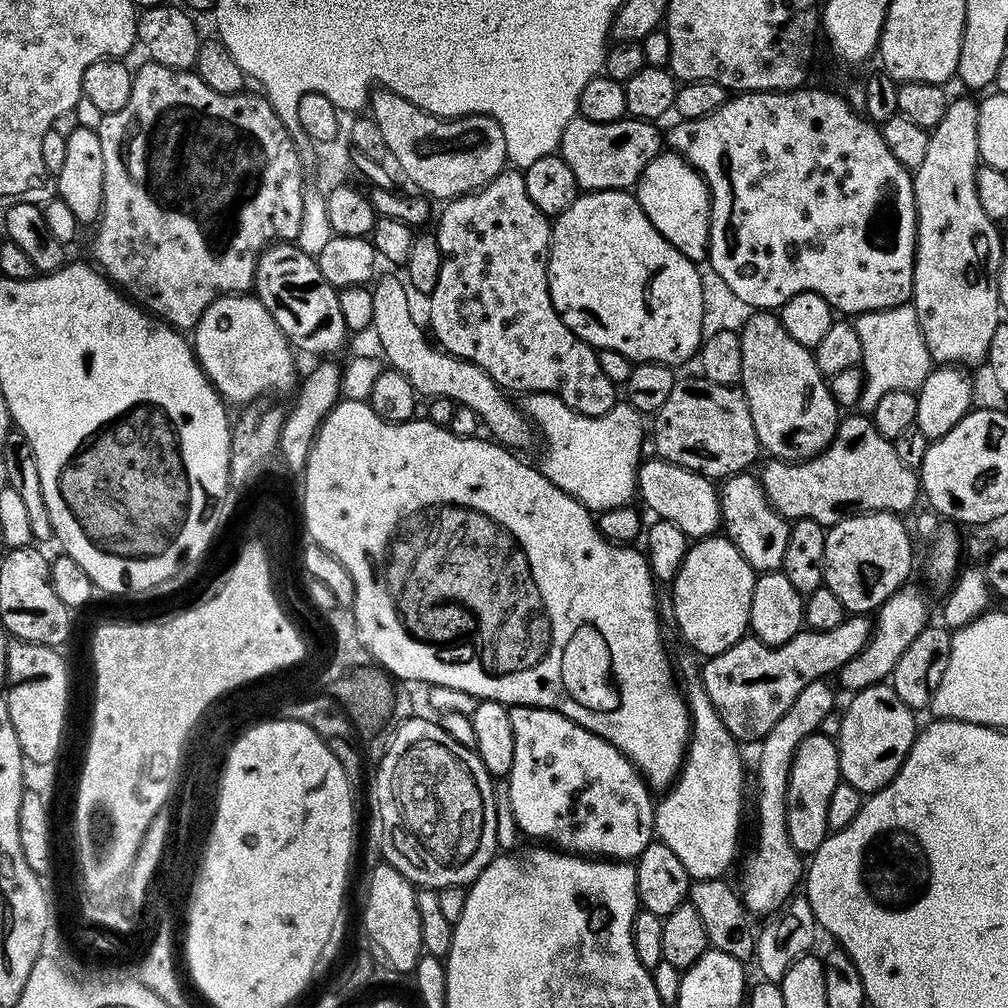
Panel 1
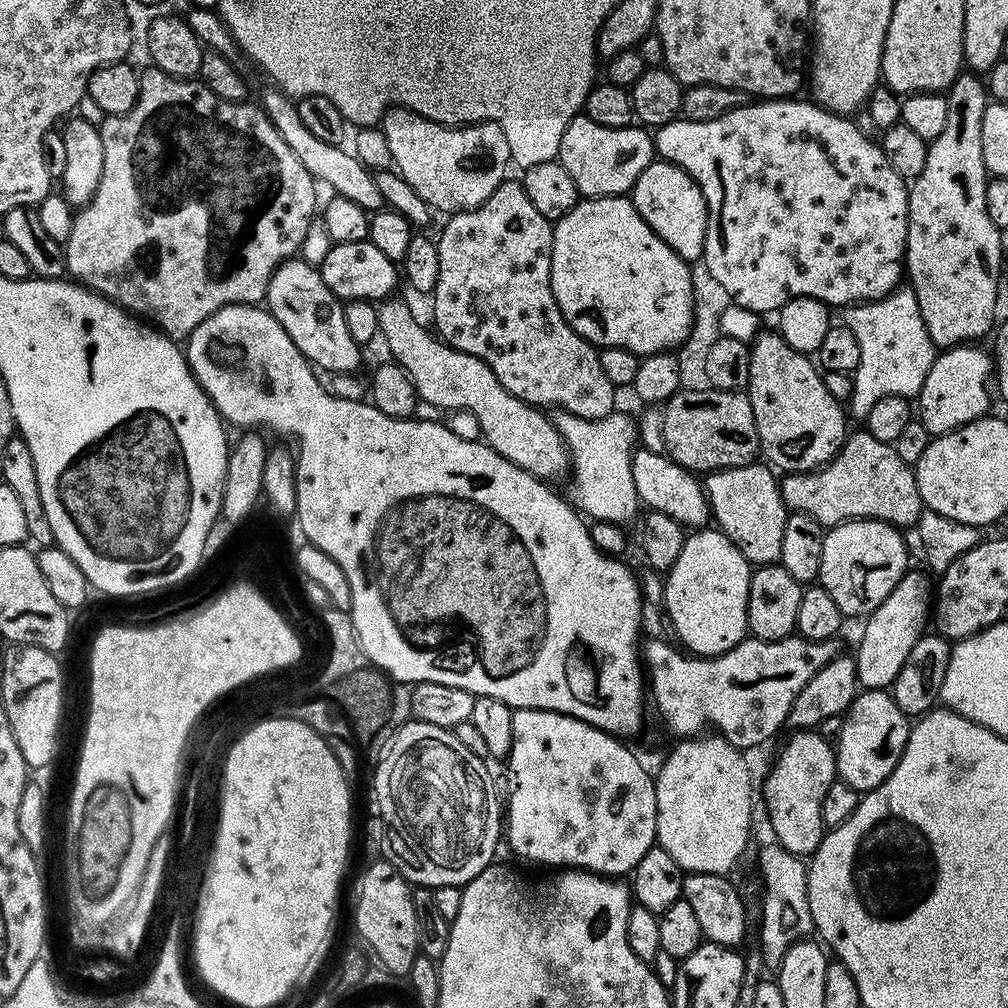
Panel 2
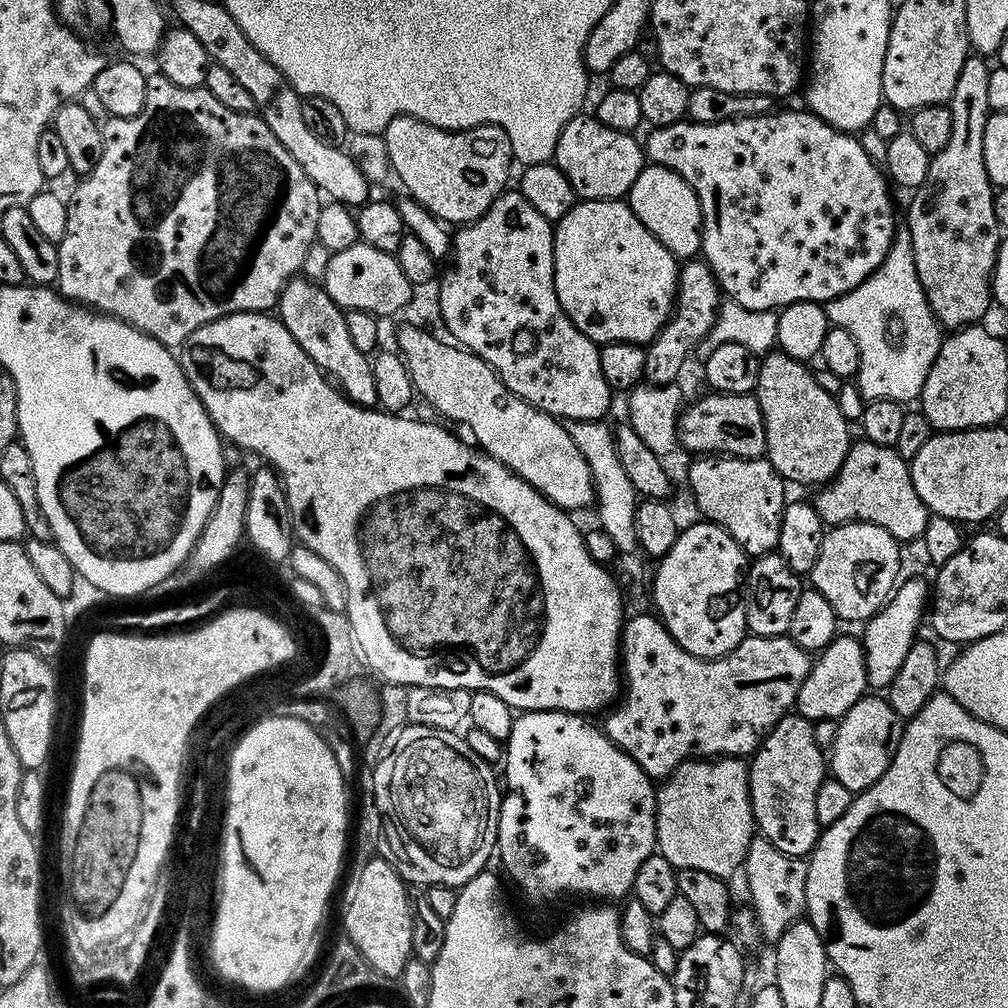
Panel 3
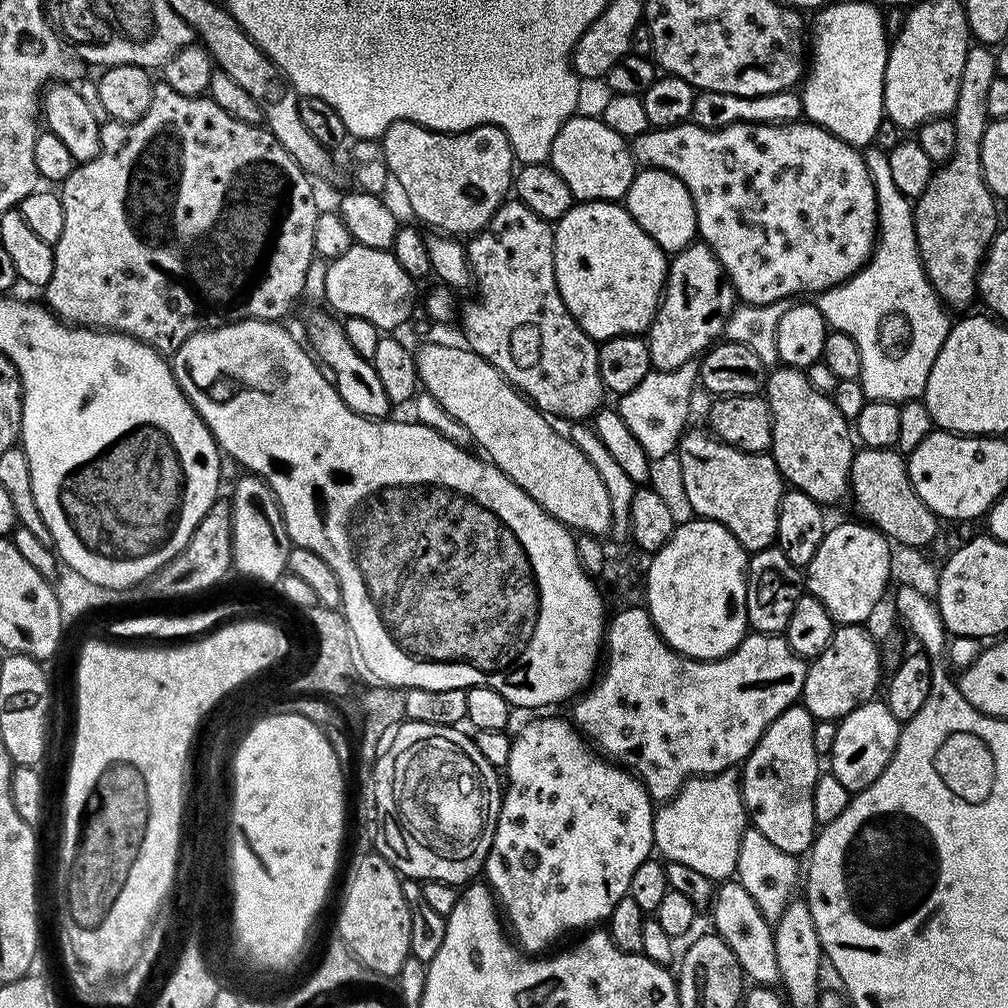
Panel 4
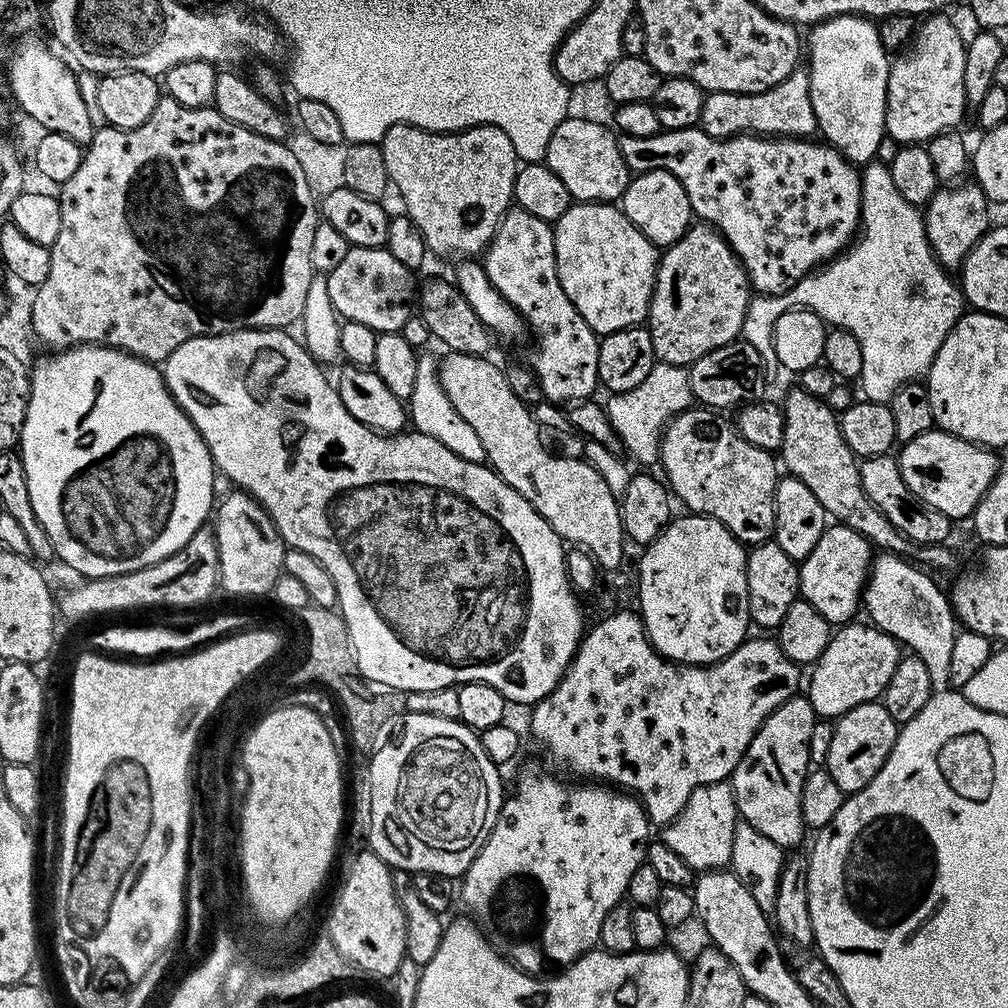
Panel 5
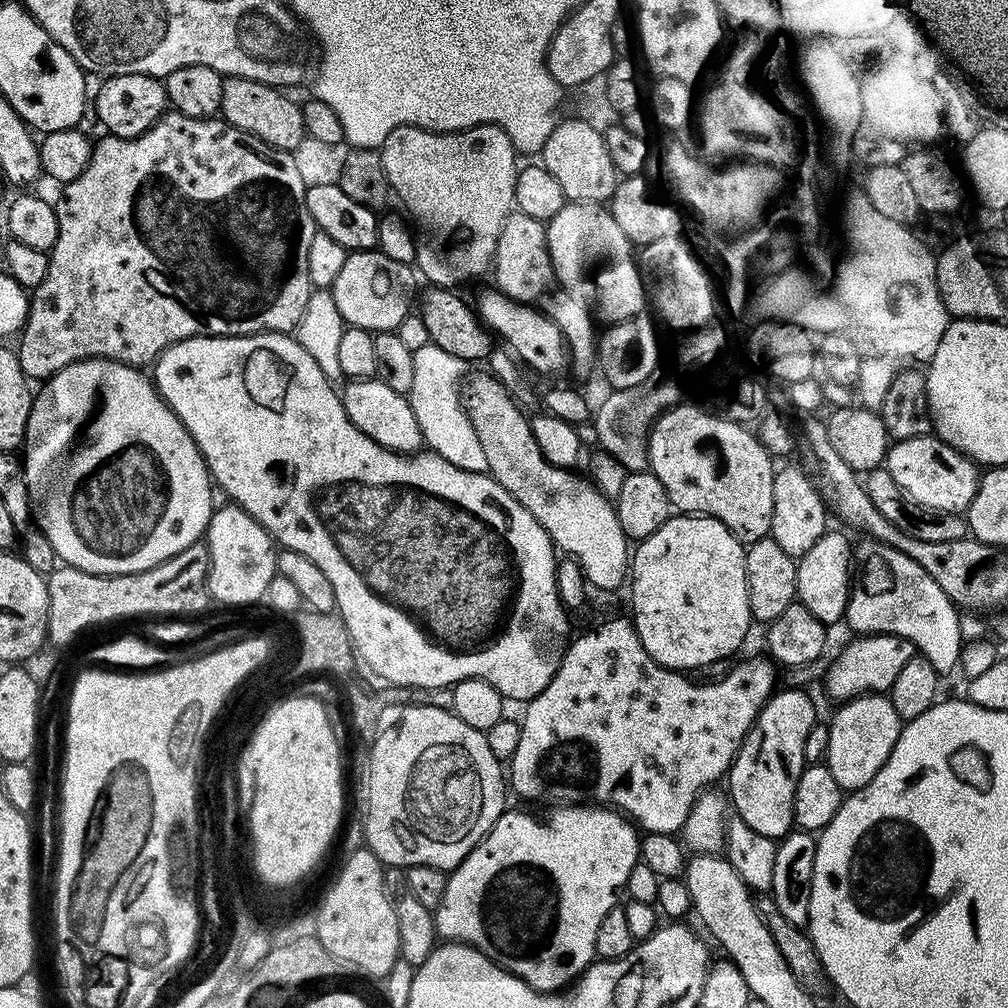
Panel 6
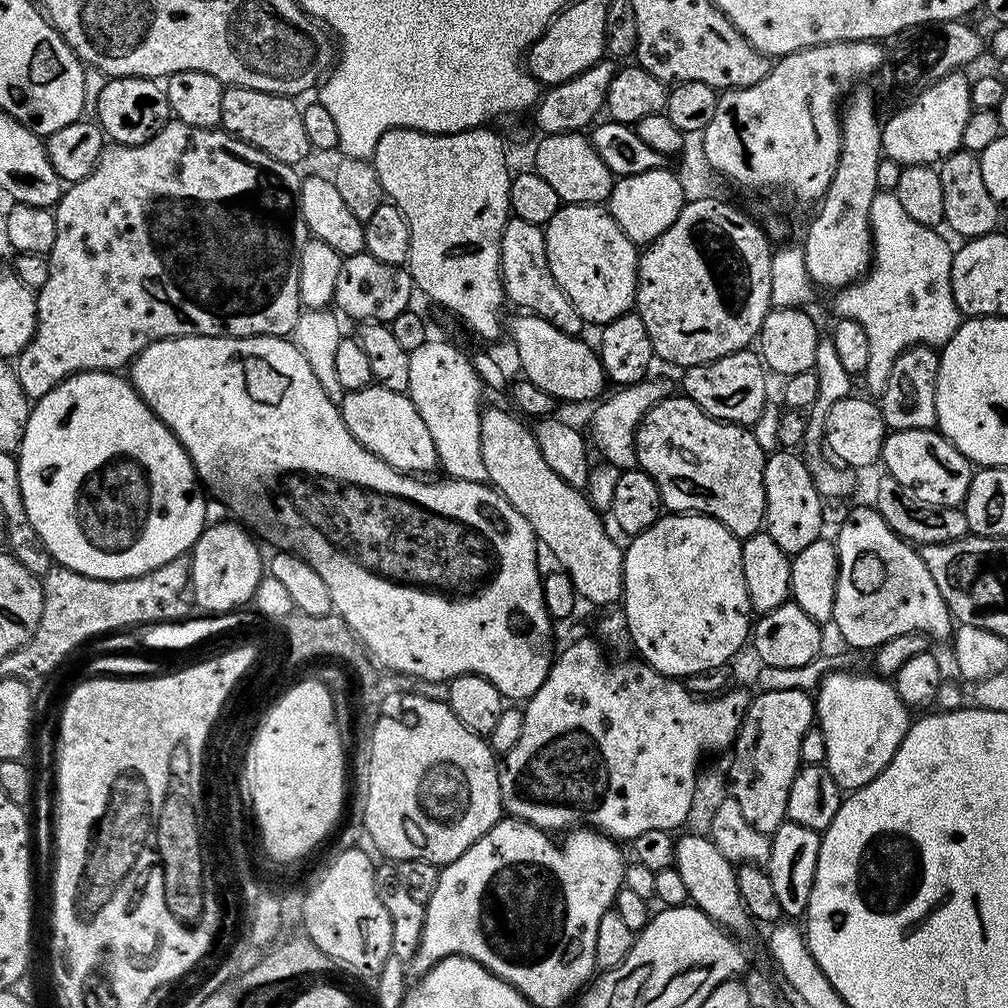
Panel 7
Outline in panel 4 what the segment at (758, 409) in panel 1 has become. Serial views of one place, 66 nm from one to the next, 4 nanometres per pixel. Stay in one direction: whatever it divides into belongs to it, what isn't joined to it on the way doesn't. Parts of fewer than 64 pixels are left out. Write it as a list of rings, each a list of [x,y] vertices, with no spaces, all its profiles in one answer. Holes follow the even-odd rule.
[[[776,366],[767,373],[762,395],[772,415],[770,455],[780,475],[795,491],[810,494],[820,505],[836,504],[850,492],[854,432],[832,396],[810,386],[807,371]]]

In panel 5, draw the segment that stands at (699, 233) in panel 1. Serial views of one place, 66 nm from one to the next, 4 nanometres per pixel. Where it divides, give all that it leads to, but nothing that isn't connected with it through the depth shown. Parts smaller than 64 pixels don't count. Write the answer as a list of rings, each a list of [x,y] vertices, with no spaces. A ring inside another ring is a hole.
[[[655,168],[649,172],[642,172],[633,175],[628,181],[628,188],[624,191],[622,197],[622,211],[626,219],[634,225],[651,244],[657,246],[667,246],[678,242],[688,232],[694,223],[694,213],[690,206],[690,198],[674,178],[661,168]]]

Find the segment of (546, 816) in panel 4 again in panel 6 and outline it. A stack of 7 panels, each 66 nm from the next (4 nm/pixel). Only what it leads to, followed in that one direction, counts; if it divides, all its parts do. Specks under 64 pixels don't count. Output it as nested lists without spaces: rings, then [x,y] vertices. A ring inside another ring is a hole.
[[[587,803],[556,806],[545,820],[539,820],[528,812],[512,812],[506,810],[494,822],[494,826],[470,850],[470,854],[458,865],[451,869],[446,882],[446,894],[442,902],[434,910],[436,917],[437,937],[448,942],[471,944],[482,954],[489,956],[500,968],[505,968],[519,980],[525,980],[536,992],[559,992],[567,989],[573,982],[579,980],[580,975],[588,969],[588,965],[597,959],[596,943],[598,942],[598,926],[610,910],[617,907],[616,900],[628,887],[630,870],[640,863],[641,833],[627,816],[608,806],[589,806]]]

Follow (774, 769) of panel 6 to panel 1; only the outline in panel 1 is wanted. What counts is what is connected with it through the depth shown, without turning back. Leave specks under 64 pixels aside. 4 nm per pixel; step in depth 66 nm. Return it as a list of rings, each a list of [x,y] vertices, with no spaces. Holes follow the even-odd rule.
[[[821,734],[807,736],[796,748],[792,759],[786,798],[786,826],[790,842],[796,847],[797,852],[816,852],[818,846],[822,846],[822,842],[830,835],[826,809],[830,807],[830,794],[834,794],[834,786],[841,782],[840,749],[837,741]]]

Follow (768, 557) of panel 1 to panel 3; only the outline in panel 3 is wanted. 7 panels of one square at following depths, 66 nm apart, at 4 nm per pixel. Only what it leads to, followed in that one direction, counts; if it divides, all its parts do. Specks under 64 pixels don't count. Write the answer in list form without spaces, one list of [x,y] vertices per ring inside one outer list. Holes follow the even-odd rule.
[[[708,454],[696,458],[688,468],[688,484],[705,521],[716,524],[738,542],[749,557],[765,556],[780,547],[778,534],[782,530],[782,514],[786,497],[786,481],[774,470],[767,458],[744,460],[741,456]]]

